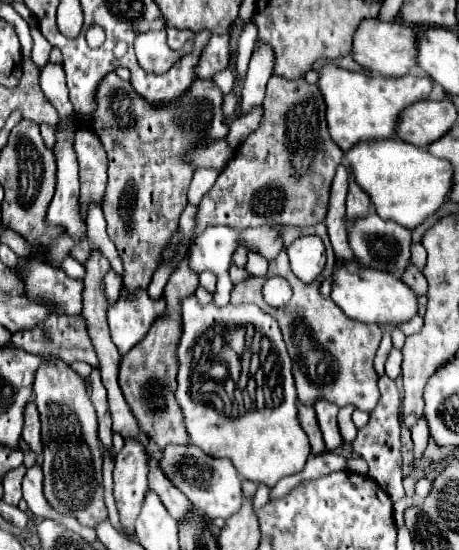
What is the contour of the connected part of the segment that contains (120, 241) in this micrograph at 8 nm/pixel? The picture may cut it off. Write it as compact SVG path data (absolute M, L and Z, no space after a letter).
M112 71L98 87L98 109L86 125L100 137L108 153L108 185L102 197L102 209L108 223L108 235L124 261L124 283L130 291L134 287L148 287L154 271L162 263L162 251L170 245L172 235L178 231L178 217L188 205L186 191L194 175L194 167L186 155L194 147L214 143L228 135L222 115L222 91L210 79L194 79L192 85L174 101L150 103L134 91L130 81L120 79Z

